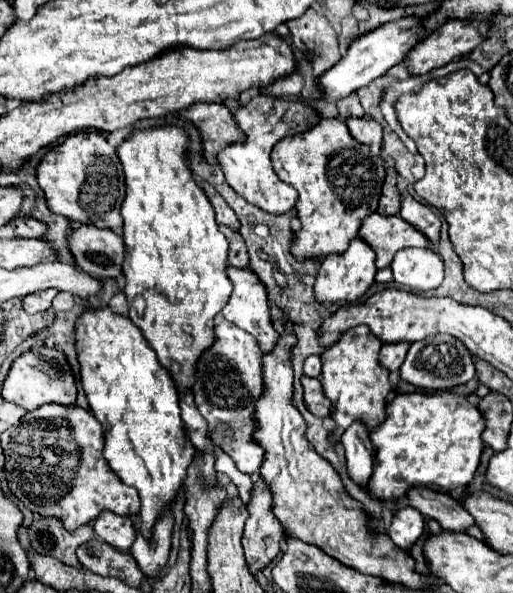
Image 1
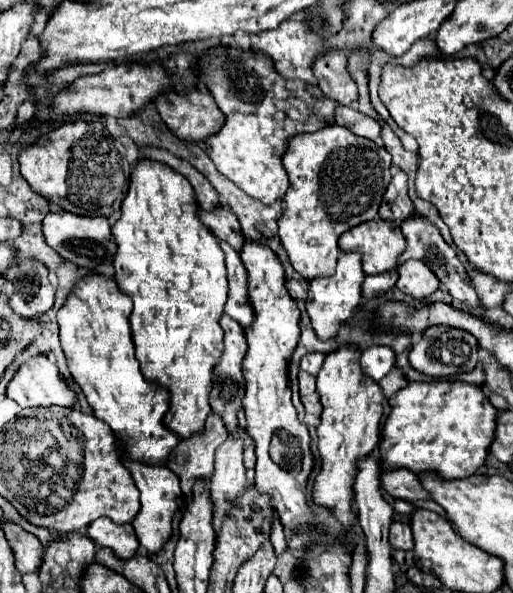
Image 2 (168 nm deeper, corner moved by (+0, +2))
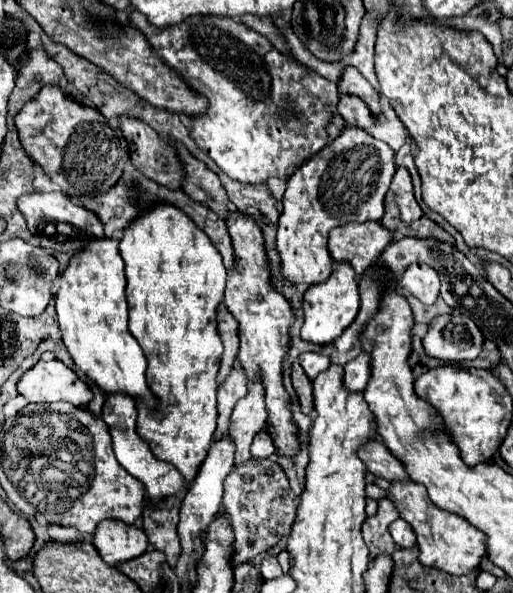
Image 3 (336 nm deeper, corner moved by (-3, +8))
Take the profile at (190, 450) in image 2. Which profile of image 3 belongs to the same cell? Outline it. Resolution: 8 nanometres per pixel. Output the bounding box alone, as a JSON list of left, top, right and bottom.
[215,363,247,439]

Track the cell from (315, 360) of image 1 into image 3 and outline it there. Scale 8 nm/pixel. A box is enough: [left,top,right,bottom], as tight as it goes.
[299,353,329,381]

